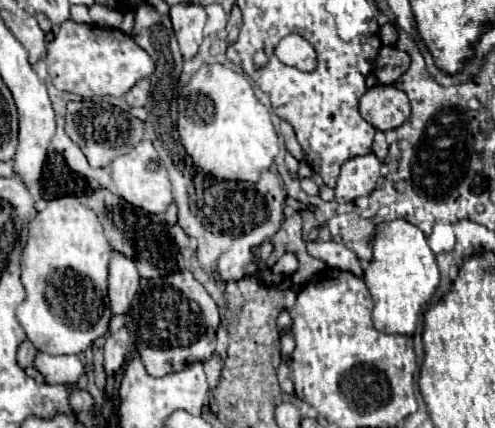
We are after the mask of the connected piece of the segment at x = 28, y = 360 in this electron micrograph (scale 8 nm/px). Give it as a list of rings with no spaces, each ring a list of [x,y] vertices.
[[[25,341],[25,343],[19,347],[19,351],[17,351],[17,363],[19,363],[19,367],[23,367],[23,369],[25,369],[25,367],[31,367],[35,355],[37,355],[37,349],[33,347],[33,343],[31,343],[31,341]]]

